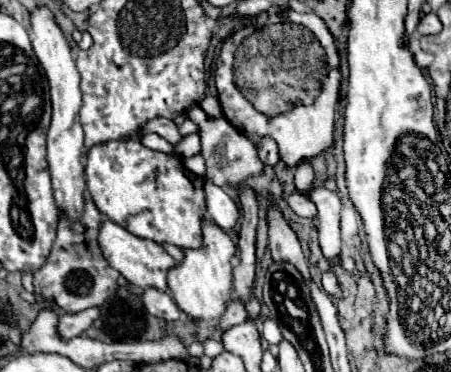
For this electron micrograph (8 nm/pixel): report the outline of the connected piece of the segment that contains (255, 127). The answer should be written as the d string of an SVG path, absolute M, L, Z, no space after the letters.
M251 23L244 25L237 30L222 45L220 55L217 60L215 70L215 84L218 92L218 100L221 102L223 114L225 118L249 140L253 140L255 144L259 144L261 136L271 136L277 146L279 146L279 156L283 158L285 164L289 166L297 166L299 162L317 156L319 152L327 150L333 144L333 126L335 126L335 102L339 100L339 82L341 82L341 74L339 74L339 66L331 66L327 70L327 76L321 84L321 94L315 98L313 104L305 106L305 104L295 104L291 106L287 112L275 114L275 116L267 116L261 114L253 108L253 104L249 104L249 100L239 92L239 88L233 82L233 60L231 58L231 43L240 42L254 33L256 26Z

